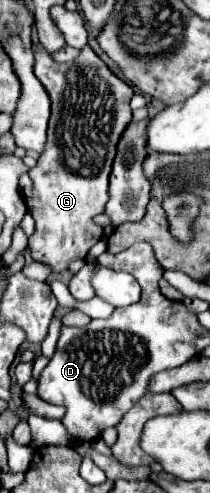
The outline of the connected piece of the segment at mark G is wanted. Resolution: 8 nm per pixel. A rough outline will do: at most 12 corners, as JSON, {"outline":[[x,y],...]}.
{"outline":[[86,45],[38,47],[50,95],[28,239],[52,271],[102,237],[134,89]]}

